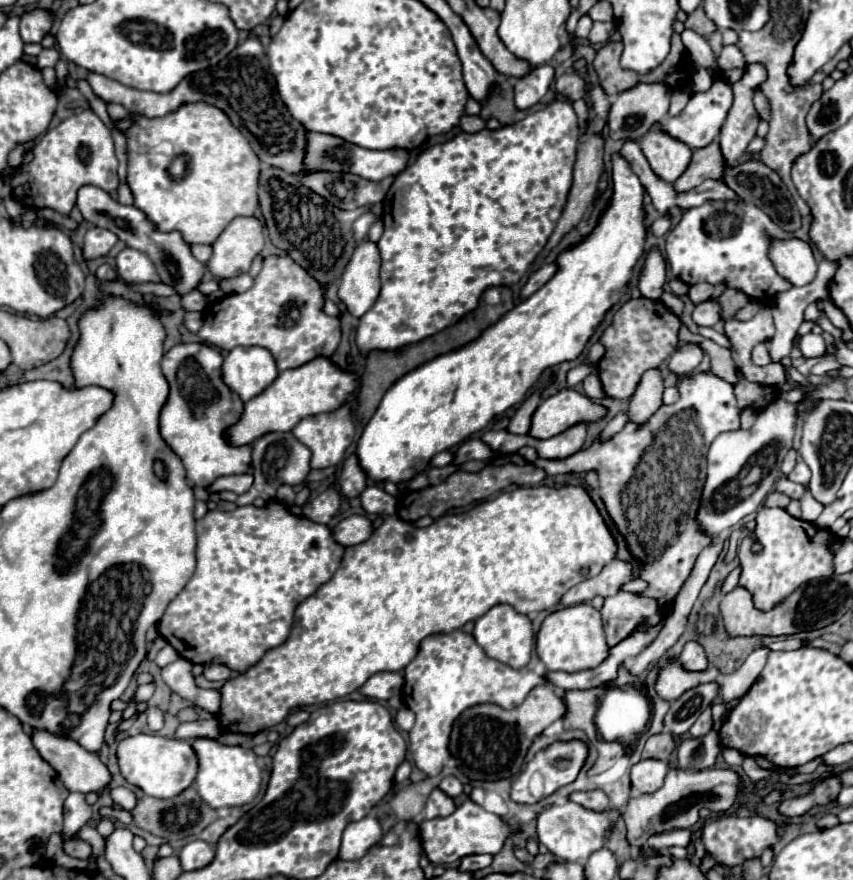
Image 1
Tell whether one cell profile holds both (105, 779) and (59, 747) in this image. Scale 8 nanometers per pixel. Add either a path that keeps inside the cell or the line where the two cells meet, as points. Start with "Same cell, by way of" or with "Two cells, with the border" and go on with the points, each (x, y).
Same cell, by way of (83, 756)

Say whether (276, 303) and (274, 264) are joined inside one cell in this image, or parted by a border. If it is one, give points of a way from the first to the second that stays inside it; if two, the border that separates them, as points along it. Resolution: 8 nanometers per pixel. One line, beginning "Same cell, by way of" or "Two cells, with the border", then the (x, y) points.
Same cell, by way of (282, 284)

